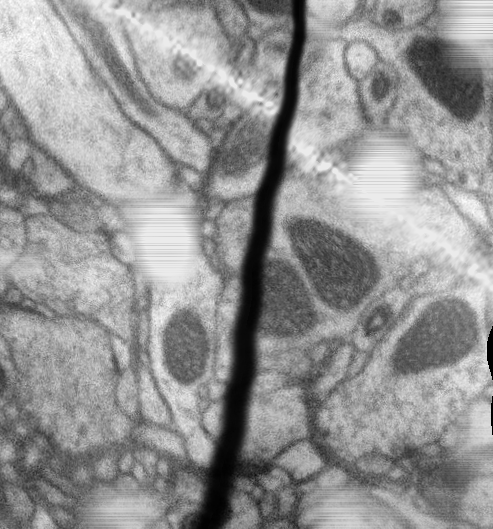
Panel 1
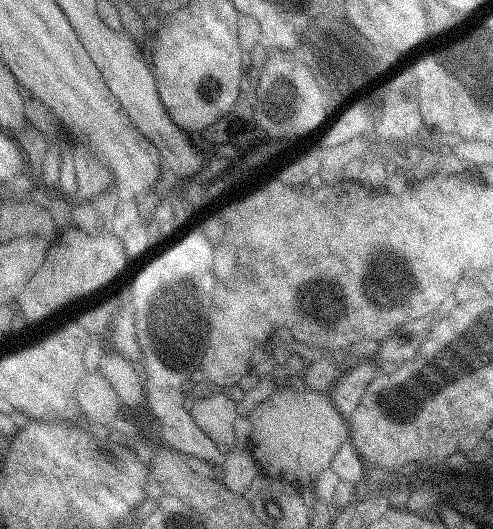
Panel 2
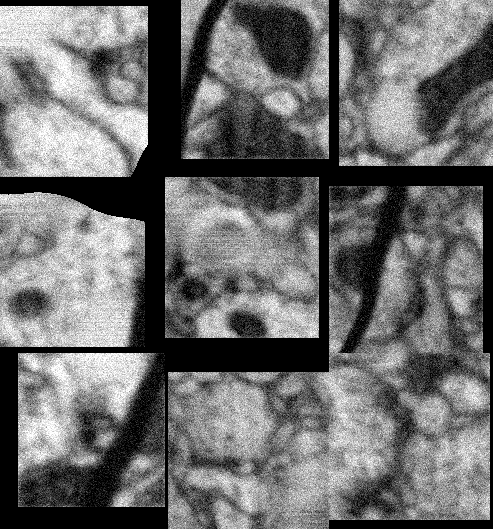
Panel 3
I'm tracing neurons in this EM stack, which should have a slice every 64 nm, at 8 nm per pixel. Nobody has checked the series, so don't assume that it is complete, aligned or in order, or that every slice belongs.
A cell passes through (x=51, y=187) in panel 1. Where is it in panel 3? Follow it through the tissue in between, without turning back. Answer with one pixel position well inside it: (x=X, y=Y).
(x=466, y=268)

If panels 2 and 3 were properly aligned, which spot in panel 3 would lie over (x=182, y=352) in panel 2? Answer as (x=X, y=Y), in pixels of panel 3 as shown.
(x=25, y=499)

